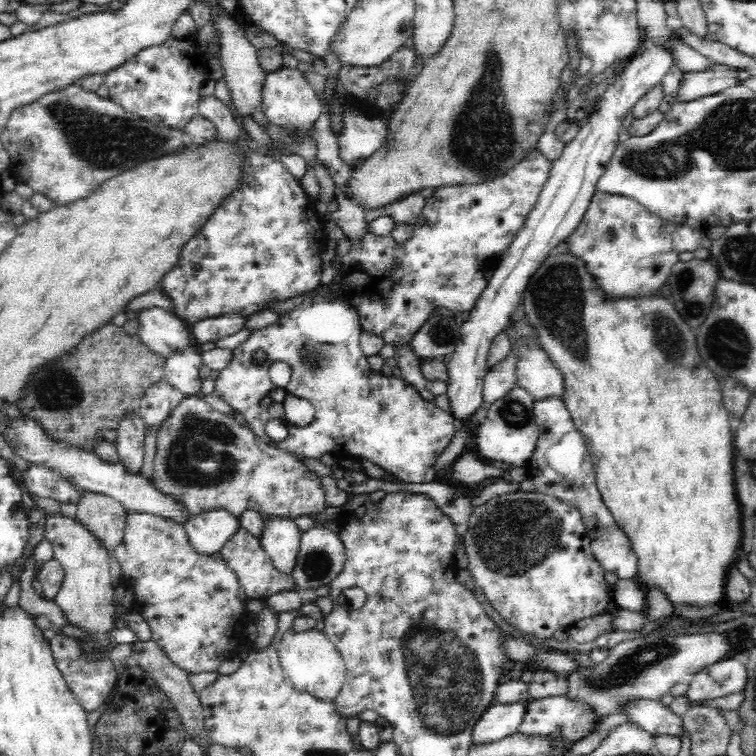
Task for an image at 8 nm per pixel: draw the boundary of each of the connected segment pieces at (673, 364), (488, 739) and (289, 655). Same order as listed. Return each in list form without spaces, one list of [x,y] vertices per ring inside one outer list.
[[[554,252],[540,266],[523,294],[523,304],[527,321],[535,328],[538,342],[547,355],[552,359],[556,368],[564,377],[564,398],[566,409],[569,411],[577,431],[584,436],[585,444],[590,451],[591,462],[596,472],[596,486],[607,506],[616,525],[623,529],[624,534],[631,540],[632,551],[636,555],[636,576],[644,590],[658,588],[670,601],[673,612],[679,613],[683,608],[702,608],[725,602],[725,580],[727,574],[735,564],[738,556],[742,555],[741,544],[743,538],[743,513],[737,500],[734,470],[736,460],[734,446],[735,424],[730,420],[729,413],[724,407],[720,382],[716,376],[702,364],[698,350],[696,350],[695,330],[692,332],[683,317],[676,311],[675,305],[658,293],[655,297],[639,299],[627,298],[606,301],[600,295],[592,276],[586,272],[584,261],[572,253],[559,254]]]
[[[530,699],[514,704],[494,702],[490,705],[473,728],[472,745],[493,743],[518,732],[526,712],[526,702],[530,702]]]
[[[316,629],[297,633],[286,631],[280,640],[278,655],[285,676],[298,690],[326,702],[332,702],[338,696],[347,675],[346,665],[332,641],[323,632]]]

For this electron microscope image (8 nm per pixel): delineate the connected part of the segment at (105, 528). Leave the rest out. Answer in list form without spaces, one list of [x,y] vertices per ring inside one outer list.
[[[85,491],[77,504],[77,520],[112,555],[121,543],[128,512],[113,498]]]

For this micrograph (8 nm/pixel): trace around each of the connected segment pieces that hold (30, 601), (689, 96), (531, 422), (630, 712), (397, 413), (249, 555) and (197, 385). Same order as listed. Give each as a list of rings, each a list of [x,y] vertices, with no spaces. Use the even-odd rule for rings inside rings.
[[[31,556],[26,565],[25,571],[19,579],[20,595],[19,604],[24,611],[28,612],[28,616],[33,619],[38,615],[44,614],[52,625],[62,627],[68,625],[66,618],[63,616],[60,607],[52,601],[52,599],[40,598],[32,586],[34,566],[36,562]]]
[[[714,63],[704,72],[684,73],[674,96],[675,101],[693,101],[703,96],[712,96],[738,82],[735,68]]]
[[[522,388],[510,390],[504,398],[490,404],[486,421],[476,425],[474,448],[482,459],[502,462],[508,468],[526,468],[534,455],[539,438],[538,425],[533,414],[535,401]]]
[[[639,700],[625,702],[624,714],[646,732],[654,737],[668,735],[684,736],[683,719],[676,715],[670,707],[662,705],[660,701]]]
[[[312,292],[312,296],[304,296],[304,300],[300,300],[300,304],[296,304],[290,312],[284,312],[276,324],[253,331],[248,340],[233,350],[233,358],[228,368],[220,372],[213,392],[238,411],[241,421],[256,437],[294,456],[319,458],[328,453],[337,460],[366,458],[402,482],[416,484],[438,480],[439,472],[434,469],[434,465],[458,430],[454,417],[450,412],[440,410],[432,401],[422,399],[419,391],[403,379],[376,376],[368,364],[368,357],[360,349],[362,330],[358,312],[340,295],[324,296],[324,292]],[[259,350],[265,353],[262,362],[254,359]],[[276,360],[287,362],[292,367],[292,380],[286,391],[297,398],[308,400],[315,409],[310,424],[294,426],[287,423],[288,437],[278,443],[268,437],[265,426],[270,420],[286,418],[283,404],[277,400],[266,410],[260,407],[262,398],[276,394],[268,377],[270,364]]]
[[[241,526],[229,538],[228,544],[220,550],[224,563],[235,572],[236,579],[239,580],[239,588],[242,588],[248,599],[264,600],[267,596],[272,596],[277,592],[296,591],[293,575],[284,576],[272,567],[272,561],[268,553],[262,548],[258,539]]]
[[[192,347],[165,358],[166,381],[180,391],[183,397],[202,397],[202,362],[201,351]]]

